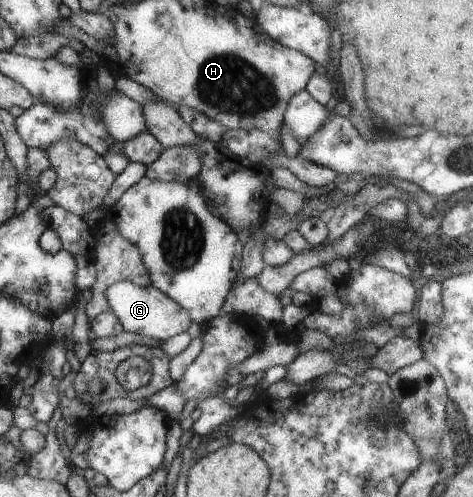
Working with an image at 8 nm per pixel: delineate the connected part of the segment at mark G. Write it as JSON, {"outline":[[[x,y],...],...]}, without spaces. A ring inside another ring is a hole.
{"outline":[[[121,280],[104,291],[108,309],[115,314],[125,332],[153,337],[164,342],[179,332],[185,332],[191,323],[189,314],[164,293],[153,286],[139,287],[133,282]]]}

